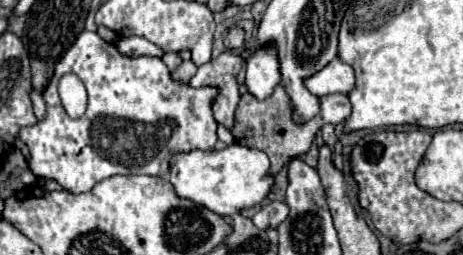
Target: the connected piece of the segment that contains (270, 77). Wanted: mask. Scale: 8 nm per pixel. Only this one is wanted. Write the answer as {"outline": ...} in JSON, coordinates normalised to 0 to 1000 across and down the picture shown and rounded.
{"outline":[[[592,180],[562,188],[531,243],[531,345],[553,392],[570,392],[605,329],[605,259]]]}

